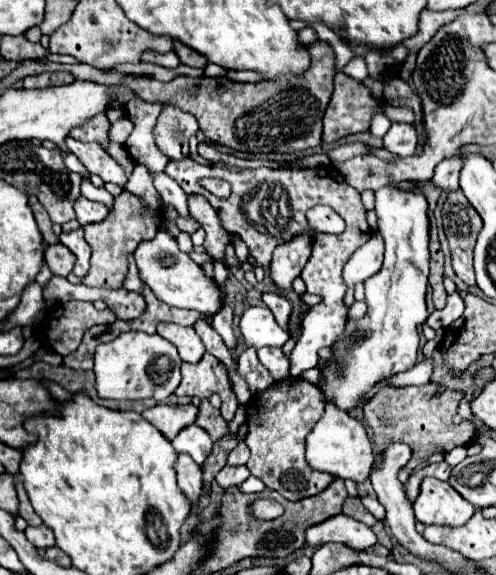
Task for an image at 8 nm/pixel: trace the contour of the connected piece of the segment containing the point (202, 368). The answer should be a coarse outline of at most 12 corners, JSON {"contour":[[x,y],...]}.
{"contour":[[215,357],[183,363],[177,397],[221,397],[227,421],[237,411],[227,371]]}

